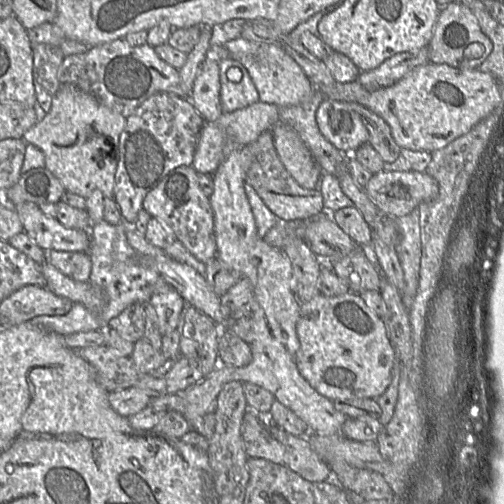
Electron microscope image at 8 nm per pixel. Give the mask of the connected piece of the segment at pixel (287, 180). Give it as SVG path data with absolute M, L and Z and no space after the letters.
M272 129L261 133L249 145L252 162L246 172L245 183L256 191L264 204L280 221L307 220L323 211L323 198L316 189L301 187L285 168L274 145Z

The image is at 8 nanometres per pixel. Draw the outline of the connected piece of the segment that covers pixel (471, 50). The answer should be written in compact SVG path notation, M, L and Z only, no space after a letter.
M451 2L440 6L432 38L428 45L428 60L433 64L446 64L453 68L478 69L492 51L492 42L482 32L477 18L465 5Z

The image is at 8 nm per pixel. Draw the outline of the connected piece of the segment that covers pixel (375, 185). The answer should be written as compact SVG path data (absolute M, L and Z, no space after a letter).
M383 171L372 174L364 188L370 200L385 214L397 218L438 195L438 183L426 172Z

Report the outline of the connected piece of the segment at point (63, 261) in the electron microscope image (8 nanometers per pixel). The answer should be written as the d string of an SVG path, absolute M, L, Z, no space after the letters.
M49 250L47 261L76 281L88 282L90 279L92 261L87 252Z

